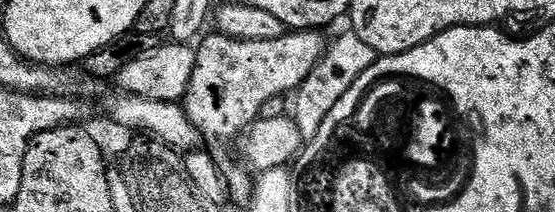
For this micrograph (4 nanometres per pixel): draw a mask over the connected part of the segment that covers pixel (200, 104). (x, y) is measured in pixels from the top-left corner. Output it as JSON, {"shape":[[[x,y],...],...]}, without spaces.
{"shape":[[[293,30],[274,41],[236,40],[214,35],[206,35],[200,41],[195,74],[183,101],[185,114],[198,132],[213,140],[236,141],[257,123],[263,106],[271,102],[271,98],[297,92],[327,49],[327,40],[317,30]]]}

